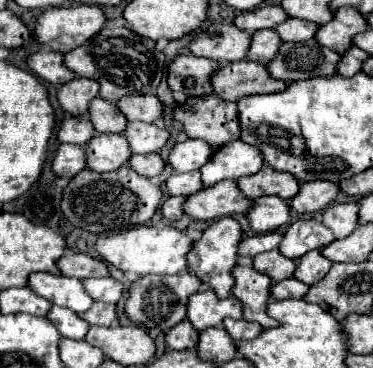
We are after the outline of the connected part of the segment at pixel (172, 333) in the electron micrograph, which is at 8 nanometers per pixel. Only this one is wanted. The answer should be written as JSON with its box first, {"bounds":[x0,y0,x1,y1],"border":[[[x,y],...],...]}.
{"bounds":[165,320,197,350],"border":[[[181,320],[177,326],[165,332],[165,346],[171,350],[187,350],[197,346],[197,330],[189,320]]]}

